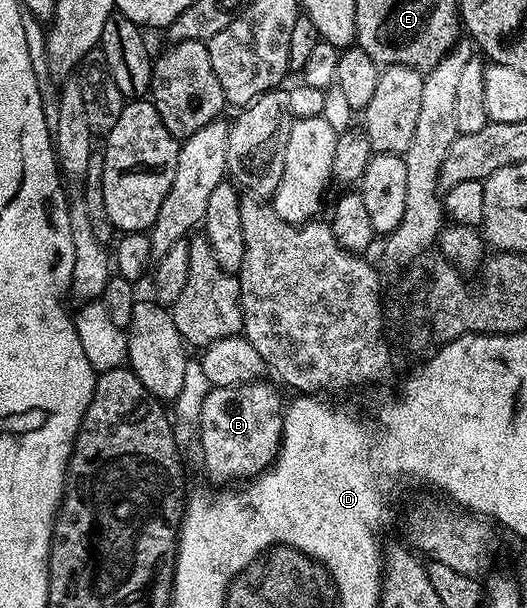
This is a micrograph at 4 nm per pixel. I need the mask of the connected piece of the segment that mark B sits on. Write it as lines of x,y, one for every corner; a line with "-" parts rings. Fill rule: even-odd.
242,383
226,389
210,388
203,399
199,418
201,453
205,456
205,469
211,480
237,483
242,479
253,479
277,460
283,401
281,405
280,395
265,384

